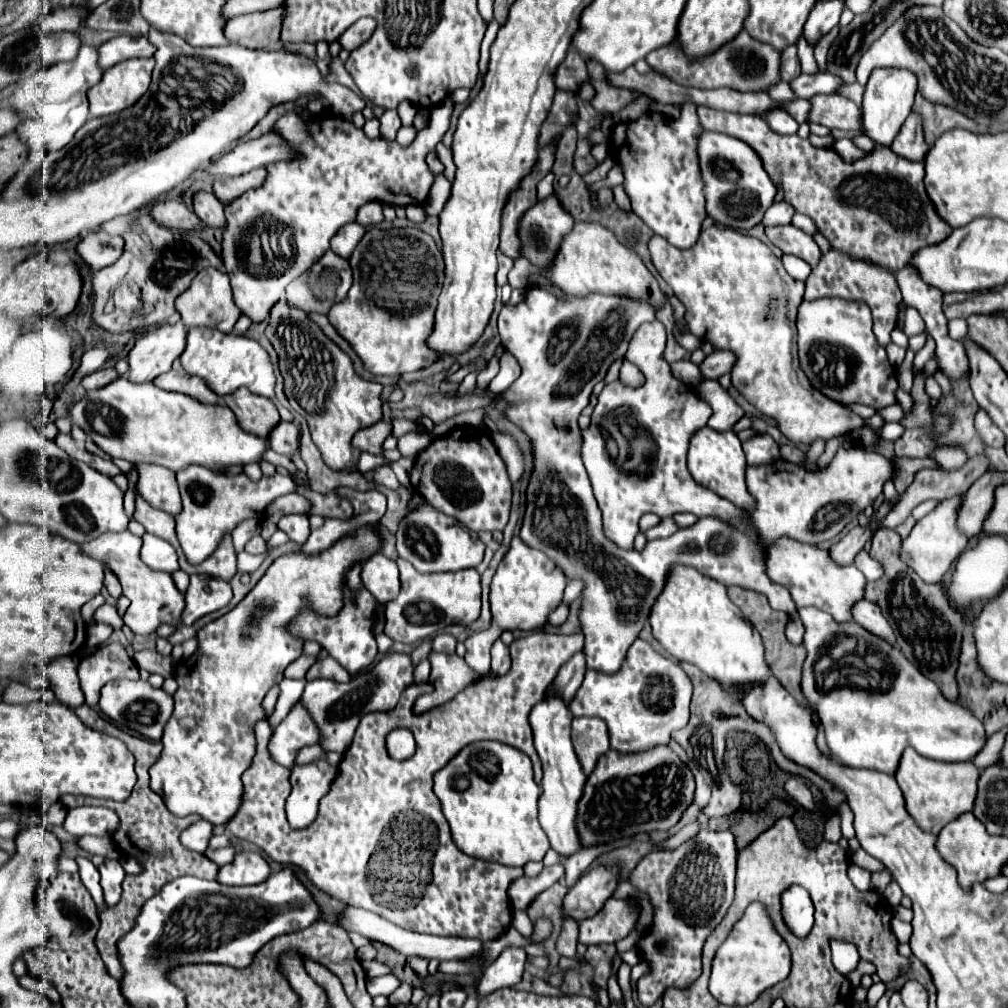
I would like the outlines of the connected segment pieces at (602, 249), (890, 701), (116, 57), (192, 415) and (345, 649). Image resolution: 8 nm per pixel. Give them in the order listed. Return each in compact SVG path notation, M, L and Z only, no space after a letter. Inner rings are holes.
M575 223L573 231L567 233L561 241L561 249L553 259L553 269L537 271L533 269L533 265L529 265L529 261L515 261L515 267L509 273L509 285L513 289L523 289L525 285L529 285L529 277L537 273L551 279L557 287L575 297L583 297L587 293L623 295L623 297L647 299L655 309L659 309L665 303L665 295L659 289L657 279L643 265L641 257L635 251L621 245L617 237L599 223Z
M815 607L799 609L799 617L805 625L803 645L807 649L801 689L807 701L819 713L827 745L839 763L895 775L905 747L913 747L917 753L945 763L971 761L983 749L987 741L983 723L973 717L969 709L945 699L937 685L921 675L919 669L915 669L915 665L909 663L899 649L893 649L879 637L873 637L861 625L839 625L833 617ZM837 633L853 633L853 637L865 637L873 649L881 649L881 653L893 661L897 677L893 677L893 685L889 685L885 693L873 693L871 689L829 689L829 693L821 693L821 689L813 685L813 661L817 661L817 649L821 649L821 645L829 645Z
M117 35L99 47L99 65L103 69L109 69L127 59L153 57L153 53L155 53L155 45L151 45L147 37Z
M119 377L101 389L85 391L85 397L69 407L69 415L109 457L121 457L131 463L165 465L173 471L181 471L185 465L203 465L213 471L221 471L229 465L247 465L259 461L267 449L267 439L259 439L243 431L229 407L203 405L187 395L163 391L153 383L131 383L125 377Z
M345 587L345 607L337 613L337 617L319 617L311 609L303 609L301 615L293 621L291 631L303 639L313 639L321 643L323 649L327 649L329 655L337 659L349 673L359 673L361 669L369 667L377 655L375 635L371 631L373 623L375 623L375 599L369 597L369 591L361 587L353 601L349 589Z

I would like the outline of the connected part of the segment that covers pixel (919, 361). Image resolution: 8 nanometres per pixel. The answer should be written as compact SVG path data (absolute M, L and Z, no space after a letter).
M927 337L927 343L925 343L925 347L921 349L921 351L917 351L915 353L915 359L913 359L913 375L917 375L921 369L923 369L923 365L933 357L933 339L931 337Z

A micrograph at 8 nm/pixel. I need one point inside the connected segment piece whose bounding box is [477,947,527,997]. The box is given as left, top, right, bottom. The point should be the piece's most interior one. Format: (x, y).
(506, 971)

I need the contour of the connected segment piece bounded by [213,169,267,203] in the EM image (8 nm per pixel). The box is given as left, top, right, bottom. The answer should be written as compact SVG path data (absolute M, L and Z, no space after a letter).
M253 169L251 173L239 175L239 177L225 177L225 179L215 179L213 183L213 193L221 203L229 203L235 197L243 195L249 189L257 189L259 185L265 183L267 171L265 169Z

